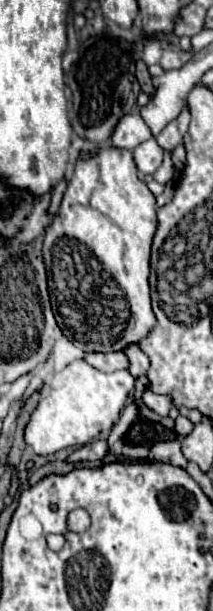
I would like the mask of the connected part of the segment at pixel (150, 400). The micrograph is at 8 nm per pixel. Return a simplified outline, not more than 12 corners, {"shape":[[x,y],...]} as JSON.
{"shape":[[144,392],[144,404],[160,416],[168,416],[170,394]]}

